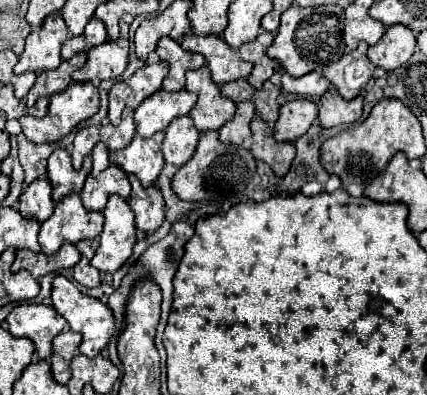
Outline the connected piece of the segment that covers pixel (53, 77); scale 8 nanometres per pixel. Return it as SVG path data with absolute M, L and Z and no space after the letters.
M77 53L75 57L71 57L69 61L63 61L59 65L59 69L53 69L53 71L43 71L37 75L37 81L35 85L29 89L27 97L25 97L25 103L27 105L33 105L39 97L43 95L53 95L61 89L65 89L69 83L71 83L71 73L81 69L85 65L85 53Z

